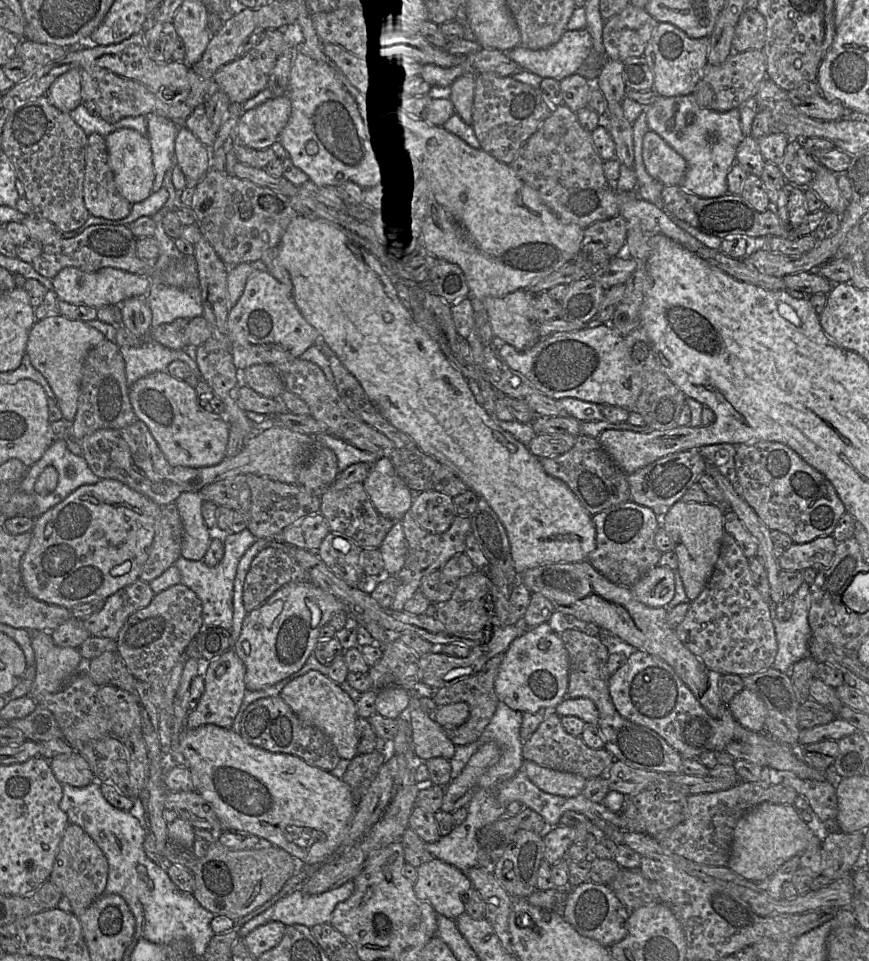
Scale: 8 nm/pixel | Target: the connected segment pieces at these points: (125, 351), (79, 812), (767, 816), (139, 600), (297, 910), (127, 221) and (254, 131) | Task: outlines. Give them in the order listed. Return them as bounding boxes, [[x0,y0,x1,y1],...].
[[120,335,202,388],[60,782,142,844],[727,802,822,882],[83,578,154,640],[238,880,354,938],[64,186,168,238],[238,94,291,150]]

